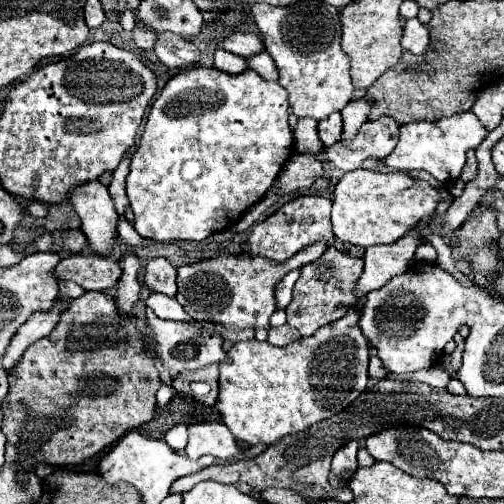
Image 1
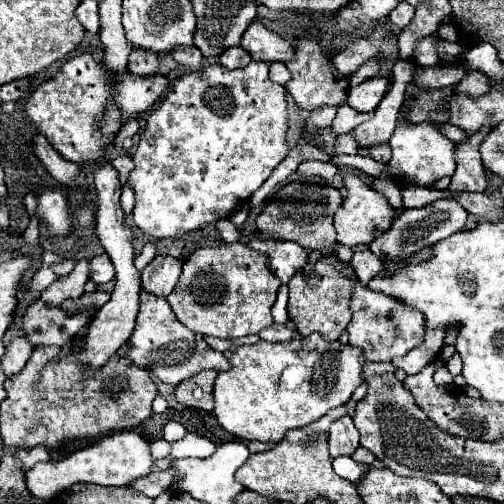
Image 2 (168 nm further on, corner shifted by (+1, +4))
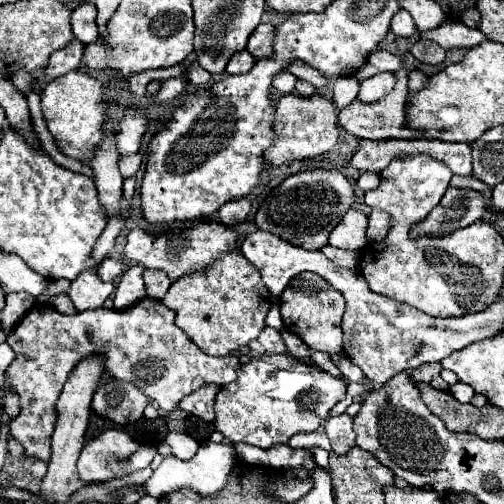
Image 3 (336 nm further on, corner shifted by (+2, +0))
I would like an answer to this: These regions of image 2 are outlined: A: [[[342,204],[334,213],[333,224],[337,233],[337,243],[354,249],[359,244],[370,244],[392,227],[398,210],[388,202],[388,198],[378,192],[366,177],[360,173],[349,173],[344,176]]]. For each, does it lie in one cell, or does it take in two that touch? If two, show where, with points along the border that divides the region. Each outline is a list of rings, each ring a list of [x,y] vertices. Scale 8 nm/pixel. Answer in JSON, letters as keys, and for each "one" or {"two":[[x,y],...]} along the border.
{"A":"one"}

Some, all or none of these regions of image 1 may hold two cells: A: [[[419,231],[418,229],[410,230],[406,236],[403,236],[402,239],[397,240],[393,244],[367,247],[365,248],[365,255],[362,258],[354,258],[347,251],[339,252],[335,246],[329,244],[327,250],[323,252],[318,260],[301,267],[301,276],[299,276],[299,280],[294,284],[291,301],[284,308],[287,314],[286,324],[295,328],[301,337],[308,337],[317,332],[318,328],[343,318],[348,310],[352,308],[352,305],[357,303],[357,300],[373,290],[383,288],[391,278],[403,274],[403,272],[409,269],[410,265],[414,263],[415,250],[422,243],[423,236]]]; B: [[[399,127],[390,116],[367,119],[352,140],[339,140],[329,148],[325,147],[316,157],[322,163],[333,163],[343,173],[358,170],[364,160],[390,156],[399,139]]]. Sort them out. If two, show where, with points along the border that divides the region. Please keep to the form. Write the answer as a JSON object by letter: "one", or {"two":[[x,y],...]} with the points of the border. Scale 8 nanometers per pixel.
{"A":{"two":[[362,257],[363,269],[354,290],[357,299]]},"B":"one"}

